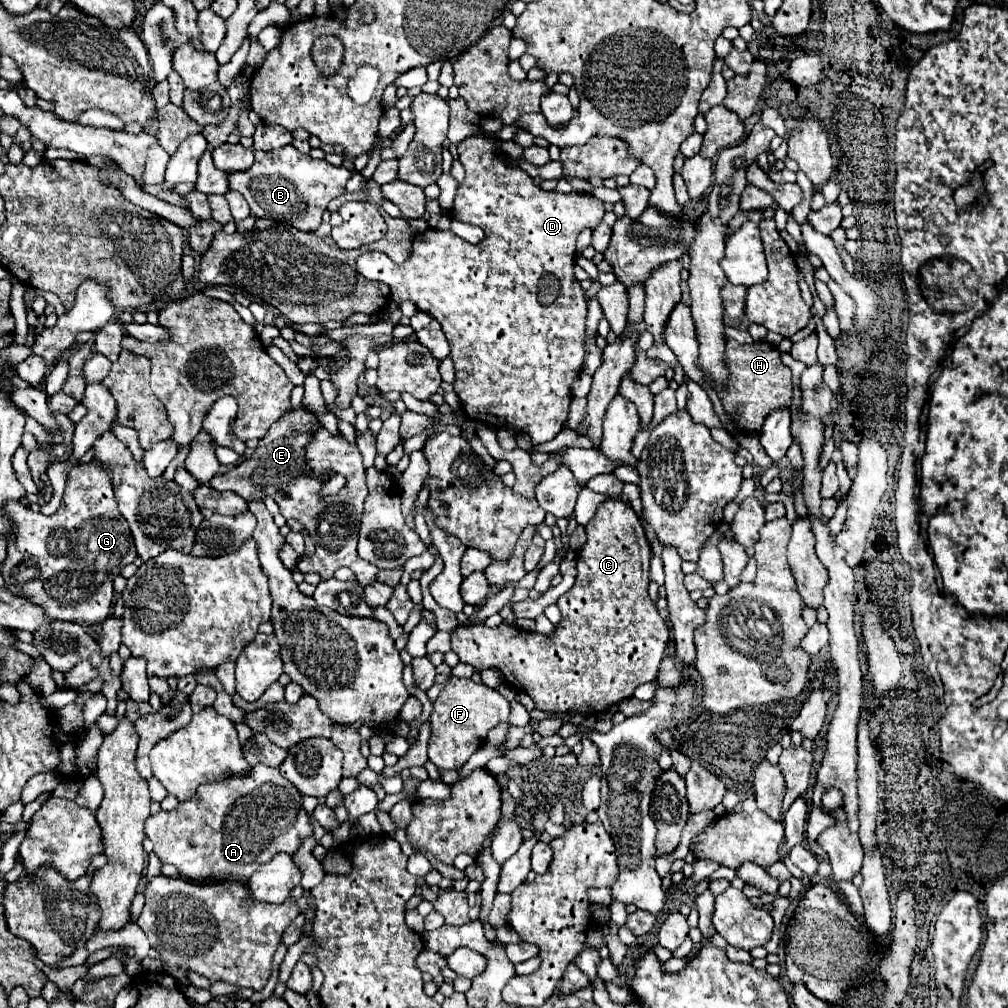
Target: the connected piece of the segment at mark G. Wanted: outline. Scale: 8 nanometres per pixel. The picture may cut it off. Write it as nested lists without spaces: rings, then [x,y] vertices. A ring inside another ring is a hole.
[[[92,460],[88,464],[76,464],[68,474],[66,484],[68,486],[62,504],[52,516],[44,516],[42,512],[24,508],[22,502],[6,504],[6,512],[10,520],[14,520],[16,538],[8,544],[8,556],[2,566],[2,576],[10,592],[14,592],[16,596],[26,596],[28,600],[34,600],[34,604],[42,604],[50,618],[96,624],[104,622],[110,616],[114,596],[112,580],[126,564],[134,562],[136,548],[126,518],[122,518],[122,514],[118,512],[112,480],[98,462]]]

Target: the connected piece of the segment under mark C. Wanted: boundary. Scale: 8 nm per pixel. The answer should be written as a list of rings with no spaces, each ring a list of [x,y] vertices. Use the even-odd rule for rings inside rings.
[[[620,498],[604,500],[586,524],[586,536],[588,540],[576,556],[576,582],[556,602],[562,612],[562,622],[556,626],[554,634],[544,636],[506,624],[500,624],[498,628],[488,628],[484,624],[458,626],[452,632],[452,650],[460,656],[460,662],[474,666],[478,672],[484,668],[498,668],[514,690],[526,692],[536,702],[538,710],[600,716],[610,706],[630,698],[636,686],[656,680],[670,634],[654,602],[648,598],[652,550],[644,526],[632,506]]]

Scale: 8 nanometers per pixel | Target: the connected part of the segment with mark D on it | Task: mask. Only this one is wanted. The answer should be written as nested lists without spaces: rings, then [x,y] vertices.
[[[478,132],[472,134],[468,138],[464,138],[464,142],[458,144],[458,160],[462,162],[464,170],[466,170],[466,182],[462,186],[458,186],[456,198],[454,198],[454,206],[452,206],[452,218],[472,224],[472,226],[480,226],[484,230],[484,240],[478,244],[470,244],[464,242],[462,238],[458,238],[454,232],[442,232],[442,230],[432,230],[428,228],[422,234],[414,236],[414,244],[412,244],[412,254],[406,262],[396,264],[392,262],[384,252],[362,252],[356,260],[358,272],[370,280],[378,280],[390,286],[392,290],[392,300],[394,302],[402,302],[402,300],[412,300],[418,310],[430,314],[432,318],[436,318],[450,342],[450,356],[454,360],[454,368],[456,368],[456,380],[454,380],[454,390],[462,402],[462,410],[472,418],[472,420],[482,420],[488,426],[494,428],[518,428],[520,432],[528,434],[532,444],[544,444],[548,440],[552,440],[566,424],[568,420],[568,410],[570,410],[570,400],[572,400],[572,392],[570,386],[574,382],[574,378],[582,372],[582,364],[586,358],[586,314],[588,314],[588,304],[584,298],[584,290],[580,288],[576,276],[574,276],[574,258],[576,258],[576,238],[580,234],[580,230],[584,226],[596,226],[598,220],[604,216],[604,204],[584,192],[570,192],[570,194],[560,194],[560,192],[546,192],[542,190],[538,184],[534,184],[532,176],[528,176],[522,168],[506,162],[502,158],[502,150],[498,146],[498,140],[494,136],[488,136],[486,132]]]

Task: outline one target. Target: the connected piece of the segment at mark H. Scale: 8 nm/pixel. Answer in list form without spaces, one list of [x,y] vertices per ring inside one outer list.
[[[726,340],[726,356],[730,364],[730,388],[722,392],[722,404],[726,412],[734,412],[740,404],[742,416],[736,416],[738,428],[742,432],[760,432],[762,420],[780,406],[790,406],[792,400],[792,380],[790,380],[790,368],[782,364],[780,350],[762,340],[754,344],[738,344],[736,340]]]

